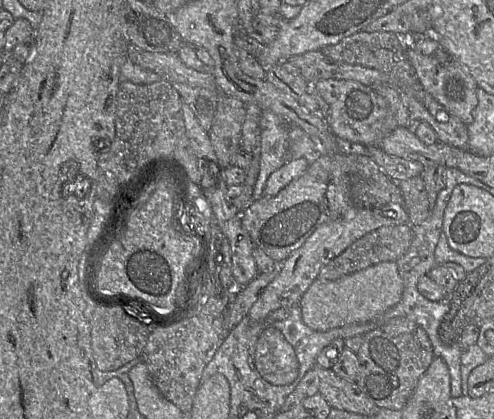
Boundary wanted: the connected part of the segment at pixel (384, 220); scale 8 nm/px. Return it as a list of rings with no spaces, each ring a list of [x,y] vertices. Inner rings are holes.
[[[389,203],[385,207],[352,206],[341,218],[320,225],[303,243],[280,265],[277,276],[252,305],[248,316],[253,321],[264,320],[269,313],[281,307],[299,305],[302,295],[318,277],[321,268],[340,255],[353,242],[382,226],[401,225],[409,222],[409,215],[403,204]]]

